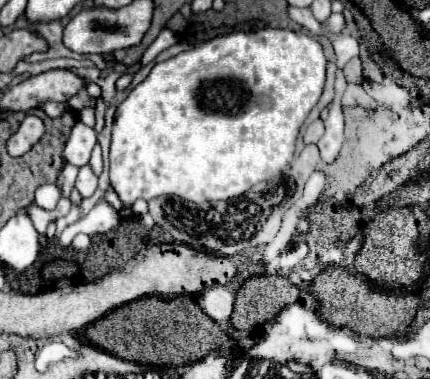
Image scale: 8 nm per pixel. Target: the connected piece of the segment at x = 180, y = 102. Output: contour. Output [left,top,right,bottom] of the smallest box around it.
[109,29,327,207]

